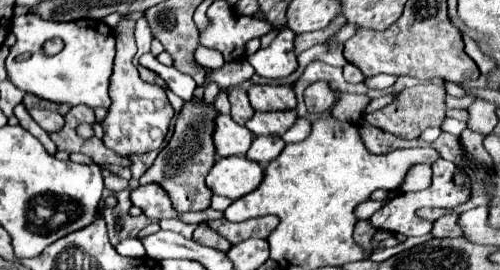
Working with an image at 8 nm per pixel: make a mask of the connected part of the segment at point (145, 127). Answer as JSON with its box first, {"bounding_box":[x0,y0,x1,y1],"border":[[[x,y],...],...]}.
{"bounding_box":[101,19,173,157],"border":[[[121,19],[115,25],[117,55],[115,55],[115,69],[109,83],[111,107],[107,109],[107,117],[101,121],[105,147],[109,147],[121,157],[143,155],[161,147],[165,133],[169,129],[169,121],[173,117],[173,107],[169,105],[165,91],[161,87],[141,81],[137,67],[133,67],[133,57],[137,53],[133,31],[135,31],[135,21]]]}

